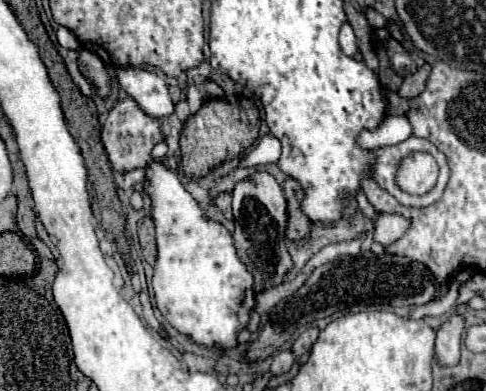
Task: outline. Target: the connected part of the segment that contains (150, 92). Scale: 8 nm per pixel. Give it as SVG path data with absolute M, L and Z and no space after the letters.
M116 67L120 87L136 101L136 105L152 119L164 119L174 115L174 103L168 93L168 85L162 77L150 71L136 71L130 67Z

